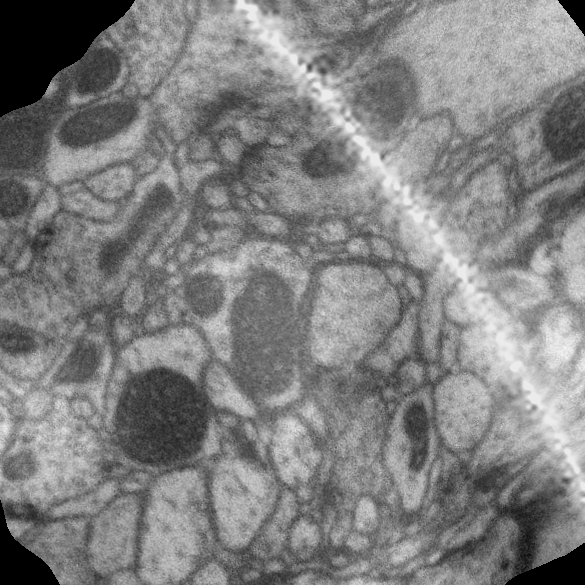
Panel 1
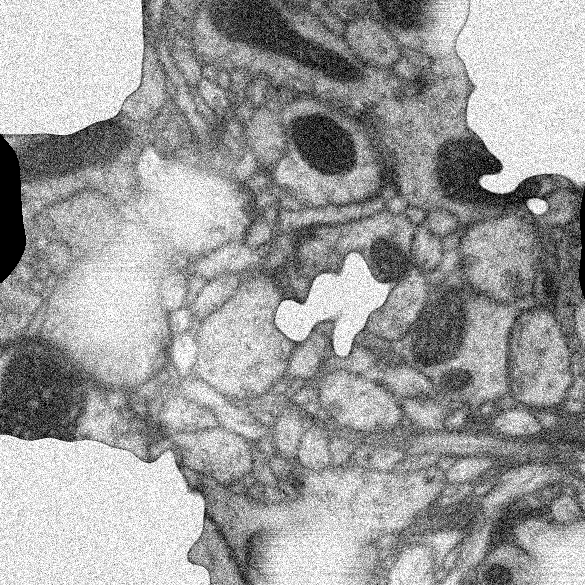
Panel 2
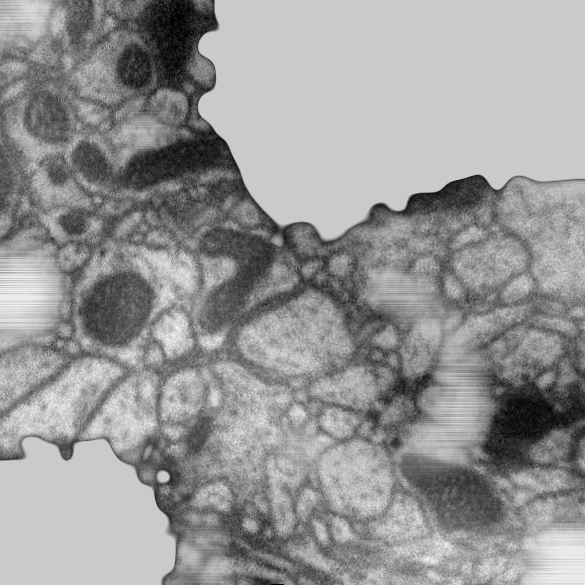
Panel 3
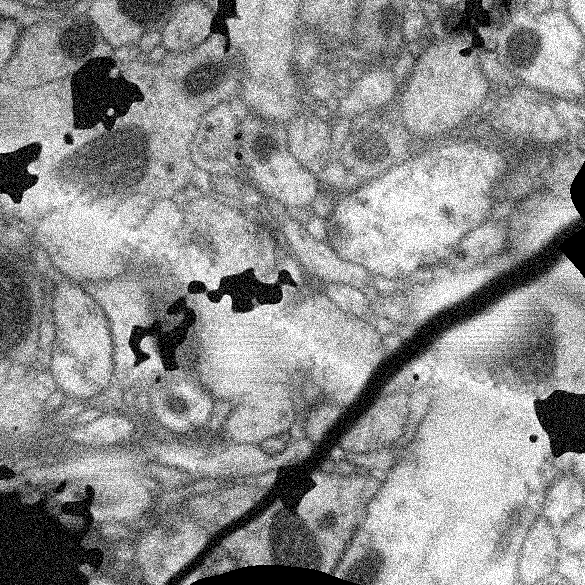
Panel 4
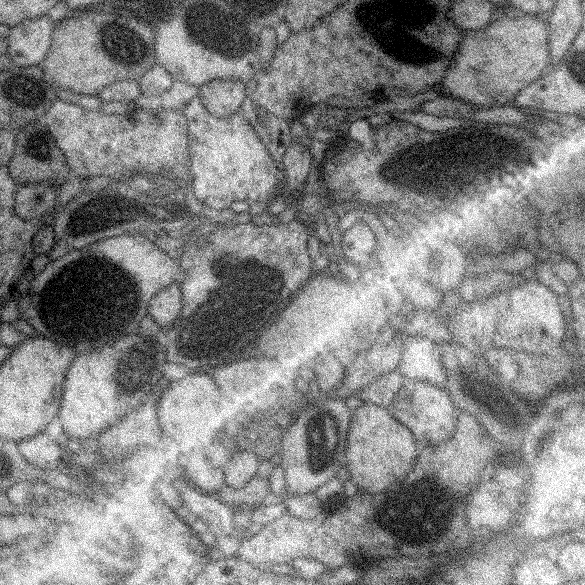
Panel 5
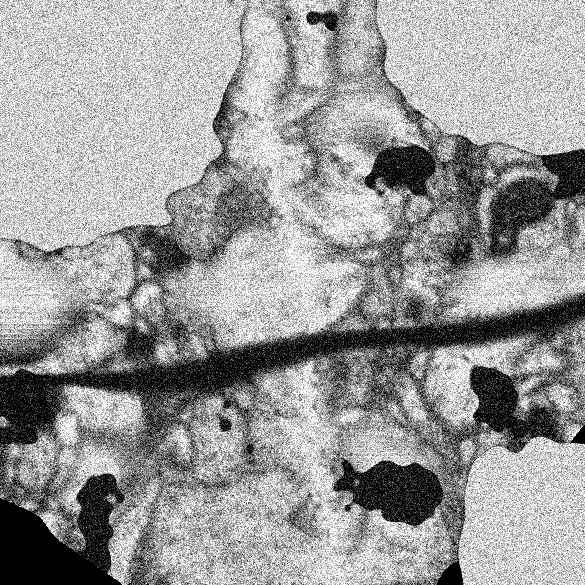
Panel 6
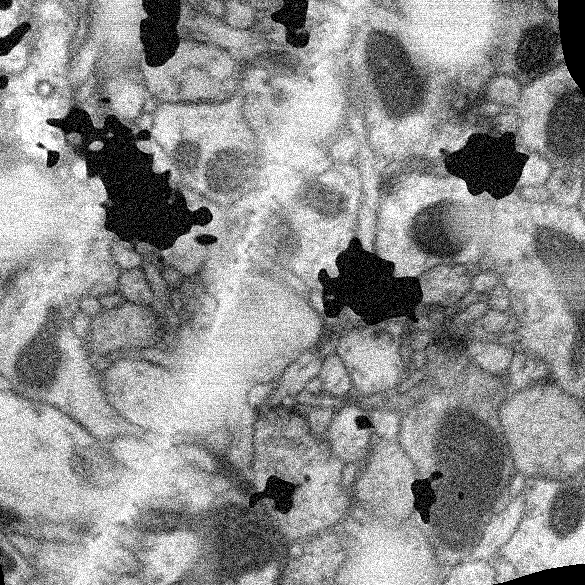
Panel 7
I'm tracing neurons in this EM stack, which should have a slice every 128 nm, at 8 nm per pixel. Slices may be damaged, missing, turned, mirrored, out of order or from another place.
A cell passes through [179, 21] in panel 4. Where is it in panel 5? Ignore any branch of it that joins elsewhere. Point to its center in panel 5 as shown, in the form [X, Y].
[224, 99]

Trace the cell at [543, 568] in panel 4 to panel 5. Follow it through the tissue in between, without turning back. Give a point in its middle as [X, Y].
[536, 581]

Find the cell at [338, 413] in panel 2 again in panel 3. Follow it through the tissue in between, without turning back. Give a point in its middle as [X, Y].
[182, 395]

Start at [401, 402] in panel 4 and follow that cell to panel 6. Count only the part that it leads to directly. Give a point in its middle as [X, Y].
[99, 264]

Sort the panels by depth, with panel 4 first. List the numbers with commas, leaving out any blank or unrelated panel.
4, 2, 7, 5, 1, 3, 6

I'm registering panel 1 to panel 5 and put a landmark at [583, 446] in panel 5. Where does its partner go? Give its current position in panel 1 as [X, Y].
[562, 259]

